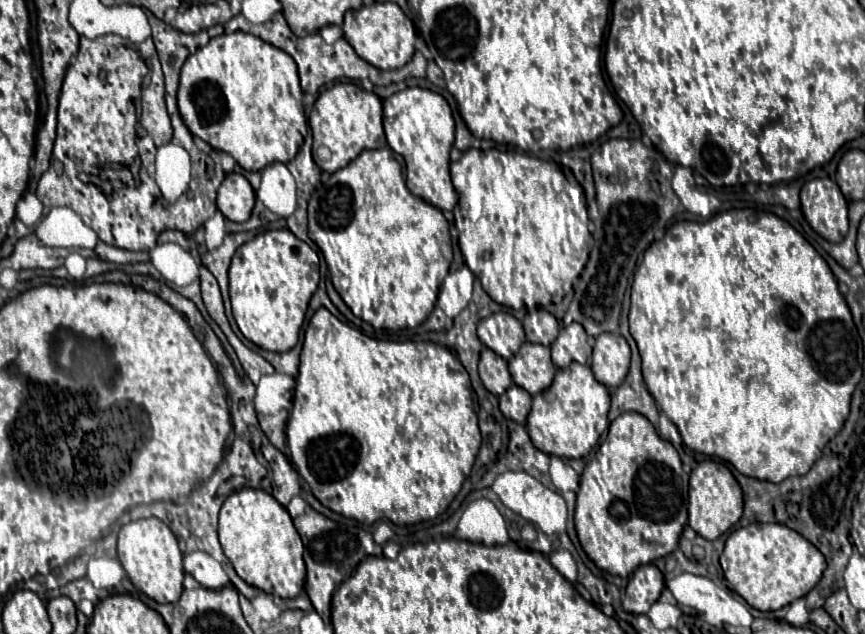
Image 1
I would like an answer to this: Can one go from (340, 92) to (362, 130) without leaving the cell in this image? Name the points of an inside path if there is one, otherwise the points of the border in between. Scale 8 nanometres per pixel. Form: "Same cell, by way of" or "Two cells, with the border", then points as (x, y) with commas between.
Same cell, by way of (353, 109)

